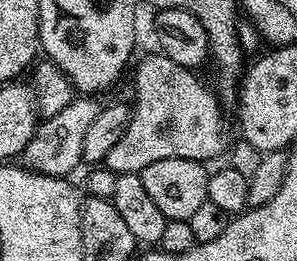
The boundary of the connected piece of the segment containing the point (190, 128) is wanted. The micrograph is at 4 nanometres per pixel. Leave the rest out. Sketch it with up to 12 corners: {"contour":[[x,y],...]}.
{"contour":[[154,52],[134,72],[128,130],[104,166],[210,162],[230,144],[218,100]]}

